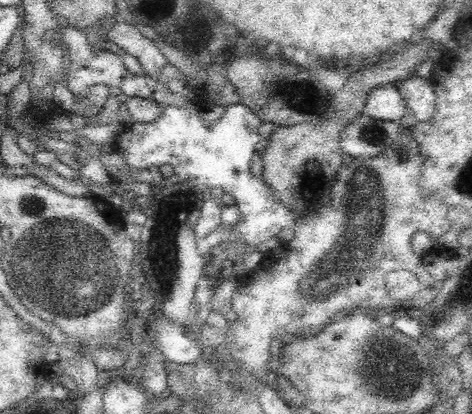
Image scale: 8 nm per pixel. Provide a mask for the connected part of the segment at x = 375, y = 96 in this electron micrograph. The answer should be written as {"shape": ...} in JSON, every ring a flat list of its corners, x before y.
{"shape":[[395,85,376,87,365,100,363,112,375,119,400,123,407,112,404,99]]}

